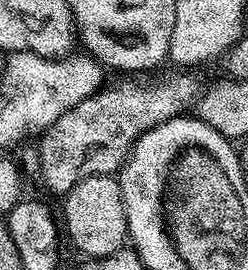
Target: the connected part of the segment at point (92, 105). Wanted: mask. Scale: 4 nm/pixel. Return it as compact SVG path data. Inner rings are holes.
M173 69L166 79L149 79L153 77L121 77L118 83L110 82L102 86L87 101L79 101L75 109L67 109L59 121L55 121L39 139L39 150L41 153L41 170L39 172L46 185L57 194L64 197L69 190L79 181L83 181L92 175L113 175L120 172L125 166L125 160L129 157L129 150L135 145L135 141L152 127L160 123L166 123L168 119L176 119L184 116L185 111L194 106L199 98L199 86L192 70Z

